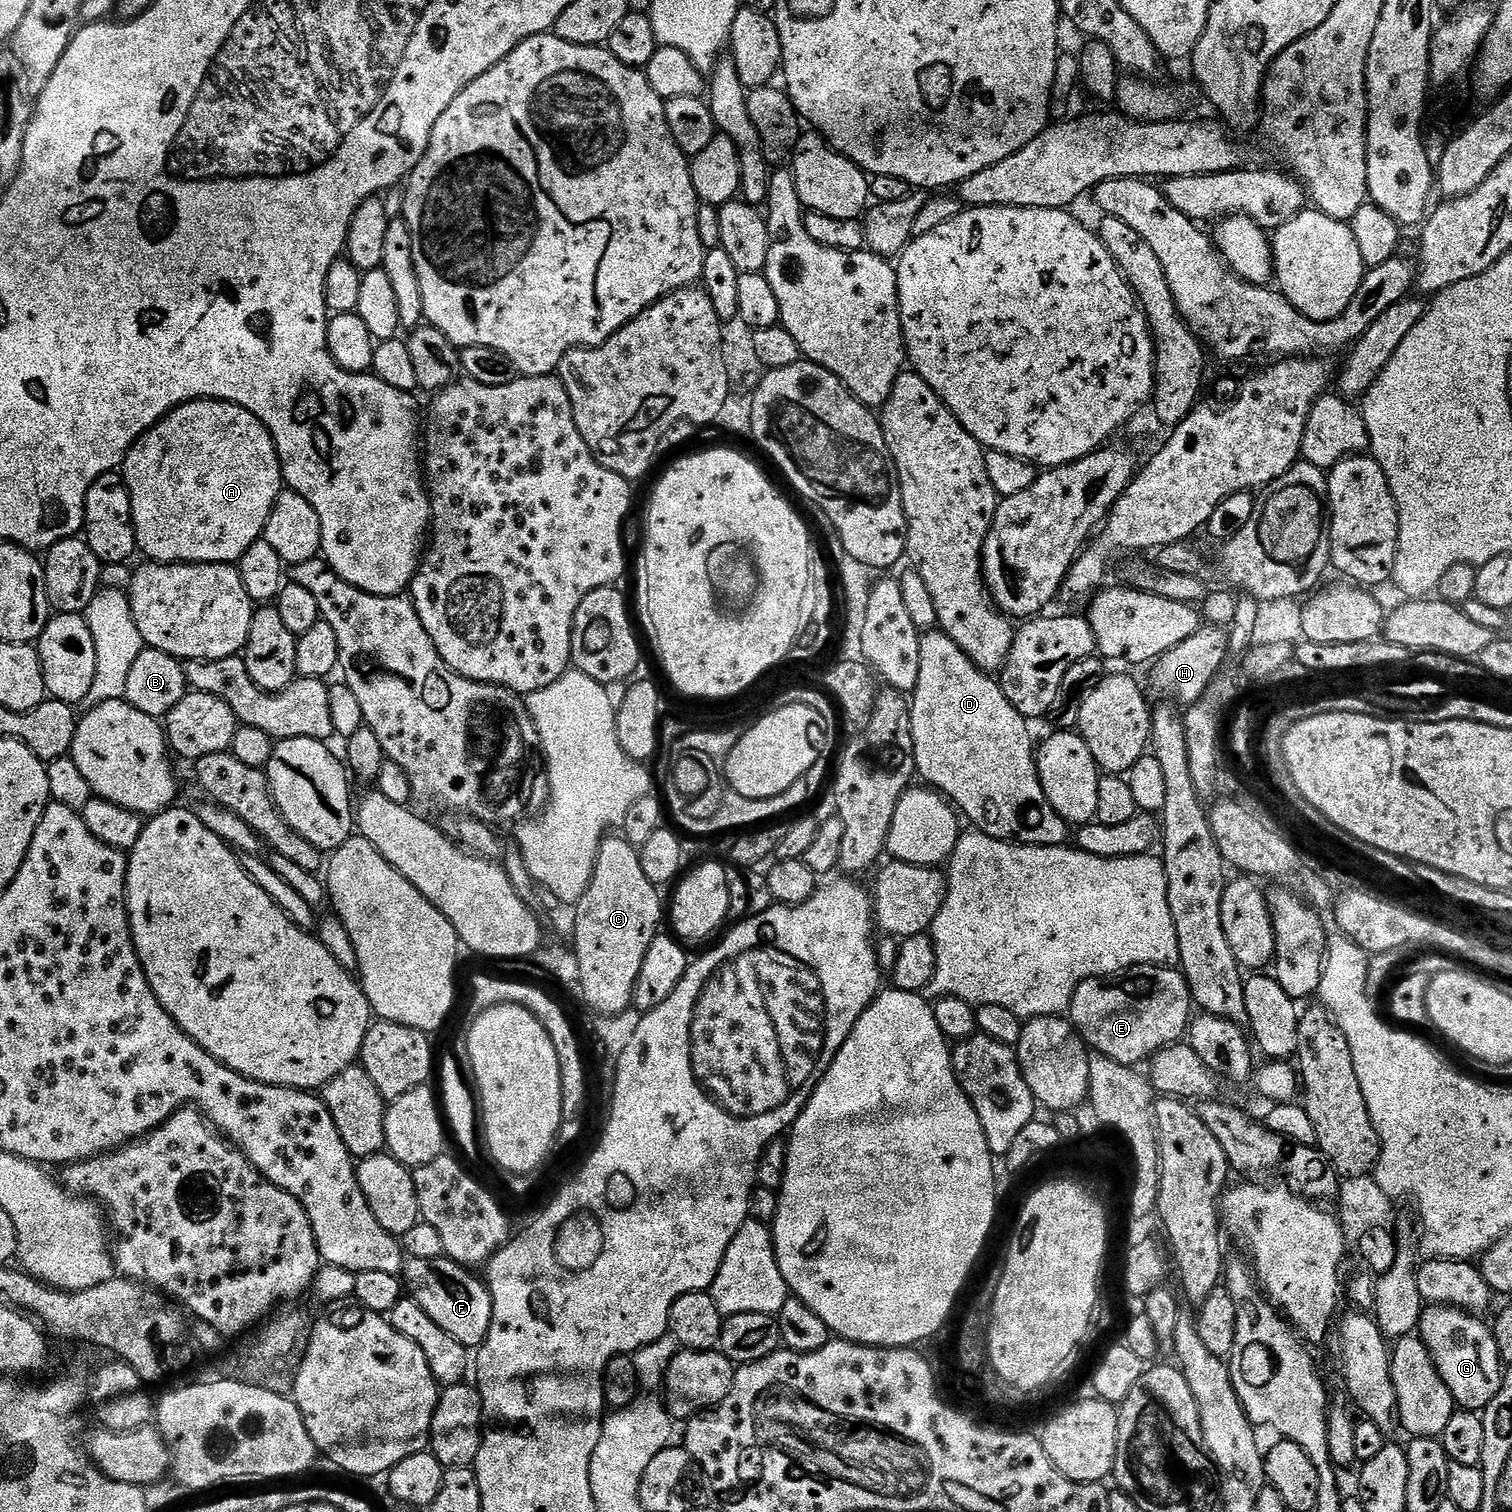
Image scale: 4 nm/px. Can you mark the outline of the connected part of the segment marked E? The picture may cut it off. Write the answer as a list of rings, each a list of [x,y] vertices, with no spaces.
[[[1134,966],[1118,976],[1095,976],[1083,980],[1074,990],[1070,1023],[1091,1051],[1106,1054],[1106,1058],[1114,1058],[1114,1062],[1140,1066],[1144,1059],[1145,1063],[1162,1049],[1181,1043],[1185,1039],[1193,1015],[1192,995],[1187,982],[1184,981],[1183,972],[1175,967]]]

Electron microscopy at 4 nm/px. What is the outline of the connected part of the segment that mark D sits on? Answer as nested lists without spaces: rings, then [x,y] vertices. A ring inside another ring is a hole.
[[[939,629],[925,631],[919,640],[918,654],[918,685],[910,694],[909,716],[911,718],[911,738],[914,740],[914,758],[917,777],[929,787],[936,789],[942,796],[946,797],[958,810],[973,823],[971,824],[977,831],[990,834],[999,840],[1010,840],[1017,843],[1036,844],[1038,846],[1063,845],[1064,840],[1069,839],[1070,826],[1050,806],[1046,794],[1042,790],[1041,780],[1038,778],[1034,744],[1032,748],[1032,738],[1028,730],[1029,721],[1027,717],[1018,714],[1018,710],[1010,705],[1010,702],[1001,692],[999,683],[989,674],[974,666],[961,650],[956,642]]]

